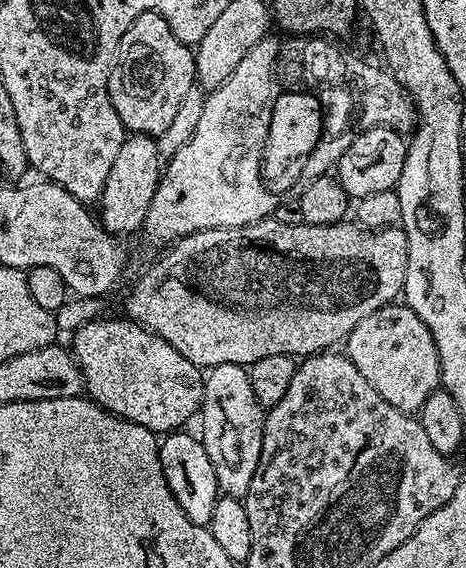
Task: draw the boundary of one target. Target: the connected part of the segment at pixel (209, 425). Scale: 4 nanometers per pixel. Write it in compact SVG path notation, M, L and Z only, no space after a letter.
M244 364L217 365L204 374L201 438L209 461L213 461L213 473L217 473L217 485L223 495L243 499L249 493L249 481L253 481L261 457L264 418L265 409L253 394L249 370Z

